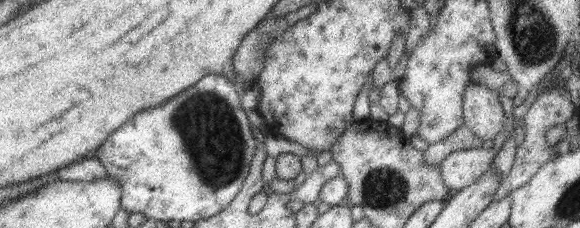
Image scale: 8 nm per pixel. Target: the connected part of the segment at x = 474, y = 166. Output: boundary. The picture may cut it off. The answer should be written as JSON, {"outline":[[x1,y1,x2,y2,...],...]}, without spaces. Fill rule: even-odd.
{"outline":[[481,147,450,153,438,165,444,185,452,192,470,185,491,165,496,153,492,148]]}

